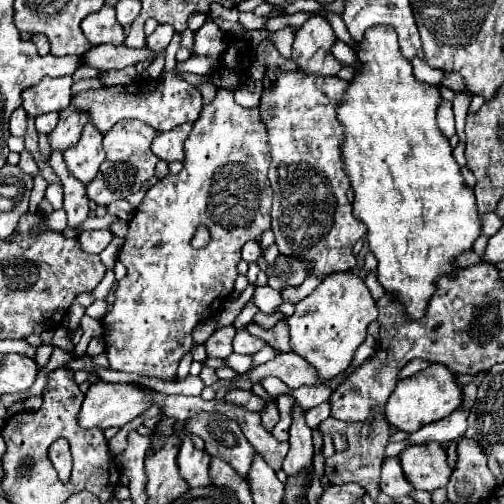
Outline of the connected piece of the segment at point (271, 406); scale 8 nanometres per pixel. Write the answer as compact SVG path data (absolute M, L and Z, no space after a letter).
M266 402L264 408L260 410L260 418L262 418L262 426L266 430L272 430L274 424L278 422L278 410L276 410L276 402Z

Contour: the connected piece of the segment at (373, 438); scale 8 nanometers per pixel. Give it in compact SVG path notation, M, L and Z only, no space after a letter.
M378 416L378 420L374 422L366 422L366 424L350 424L350 422L338 422L334 418L326 418L324 422L320 422L318 426L318 432L320 434L342 434L346 436L346 448L344 450L336 450L334 456L326 458L324 462L324 478L330 482L330 484L342 484L342 482L356 482L360 484L368 496L376 502L378 494L380 494L380 470L382 470L382 460L384 460L384 448L386 448L386 442L388 442L388 436L390 436L390 430L388 430L388 422Z

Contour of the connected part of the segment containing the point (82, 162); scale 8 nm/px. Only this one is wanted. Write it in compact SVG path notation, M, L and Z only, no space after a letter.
M88 122L82 130L80 142L64 152L64 160L74 178L78 178L82 184L92 182L104 160L102 134Z

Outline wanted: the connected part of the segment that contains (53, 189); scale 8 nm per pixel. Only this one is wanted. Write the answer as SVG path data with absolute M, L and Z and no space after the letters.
M50 184L46 188L46 198L54 210L62 210L62 186L60 184Z

